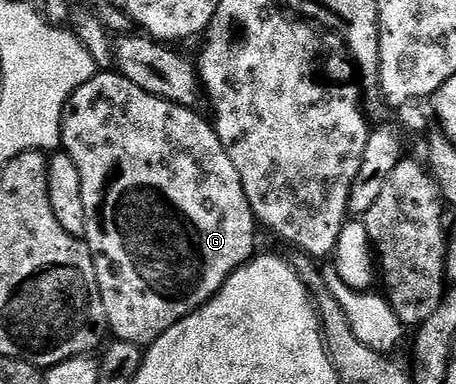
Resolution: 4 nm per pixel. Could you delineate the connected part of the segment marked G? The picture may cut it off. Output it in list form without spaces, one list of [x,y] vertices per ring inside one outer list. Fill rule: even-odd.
[[[104,69],[97,73],[93,79],[86,81],[86,85],[79,87],[79,89],[68,98],[68,103],[64,107],[64,116],[60,122],[60,142],[62,144],[63,154],[72,158],[74,165],[78,165],[78,173],[82,176],[82,205],[86,205],[86,225],[84,226],[83,238],[88,244],[88,248],[92,254],[92,260],[94,261],[94,269],[96,270],[98,285],[102,293],[102,305],[106,309],[106,321],[108,322],[109,332],[111,332],[116,339],[133,343],[141,349],[147,348],[158,337],[162,337],[162,333],[166,333],[166,329],[178,325],[178,321],[182,321],[190,313],[194,313],[199,307],[210,302],[222,289],[225,281],[229,279],[240,266],[253,258],[258,251],[258,248],[256,248],[256,231],[258,232],[256,215],[250,209],[250,201],[246,201],[246,193],[242,189],[242,181],[238,177],[238,169],[234,169],[234,161],[230,161],[230,157],[226,157],[226,149],[222,149],[222,141],[218,141],[216,128],[212,126],[211,122],[209,122],[205,116],[203,119],[202,116],[195,115],[196,113],[193,108],[179,107],[177,103],[171,103],[162,97],[154,97],[150,93],[138,89],[138,85],[134,85],[134,81],[130,81],[126,76],[117,73],[115,70]]]

